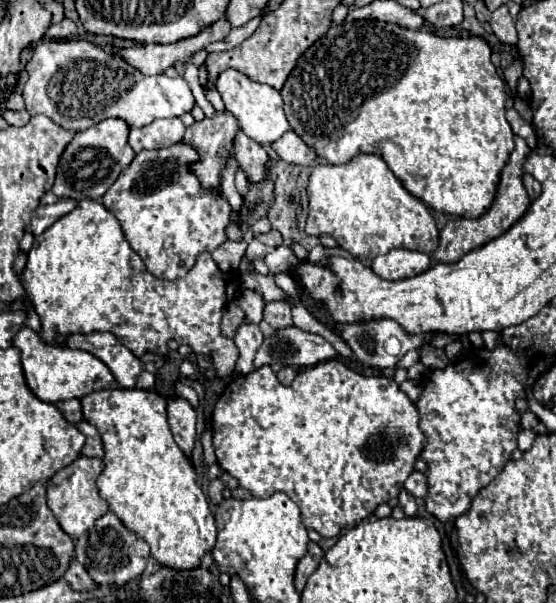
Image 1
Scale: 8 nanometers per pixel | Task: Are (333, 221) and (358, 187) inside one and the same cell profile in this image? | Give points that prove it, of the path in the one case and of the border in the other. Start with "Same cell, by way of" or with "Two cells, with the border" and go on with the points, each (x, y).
Same cell, by way of (346, 204)

